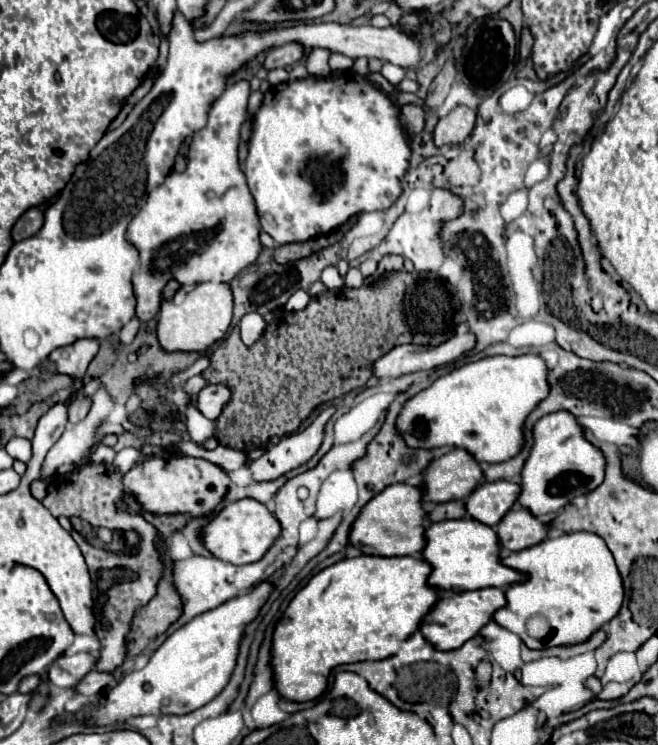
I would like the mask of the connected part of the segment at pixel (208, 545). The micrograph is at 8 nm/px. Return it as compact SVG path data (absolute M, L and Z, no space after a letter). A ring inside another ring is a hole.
M242 498L238 502L220 508L212 516L212 520L202 528L200 540L204 548L218 560L230 564L250 564L258 562L266 554L266 550L272 546L278 534L280 534L280 524L274 518L274 514L268 512L268 508L262 502L254 498Z

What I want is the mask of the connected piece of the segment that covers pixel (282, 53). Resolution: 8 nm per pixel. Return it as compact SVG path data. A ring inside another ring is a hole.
M284 44L280 48L272 48L264 60L264 68L266 70L274 70L274 68L284 68L290 64L296 64L300 58L304 56L304 48L300 48L300 44Z

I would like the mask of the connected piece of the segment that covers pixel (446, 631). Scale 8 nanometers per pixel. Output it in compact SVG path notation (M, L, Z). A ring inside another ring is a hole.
M480 588L470 592L458 592L452 596L440 598L432 610L422 618L420 632L426 642L430 642L436 650L454 650L460 648L466 640L470 640L490 618L496 608L504 606L504 590L502 588Z

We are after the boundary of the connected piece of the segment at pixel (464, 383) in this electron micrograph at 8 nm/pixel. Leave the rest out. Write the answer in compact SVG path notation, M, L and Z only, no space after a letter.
M536 354L486 356L468 362L406 400L396 418L396 432L408 448L440 450L450 446L464 448L476 462L498 464L510 460L522 448L522 426L528 412L548 396L546 376L548 368Z

